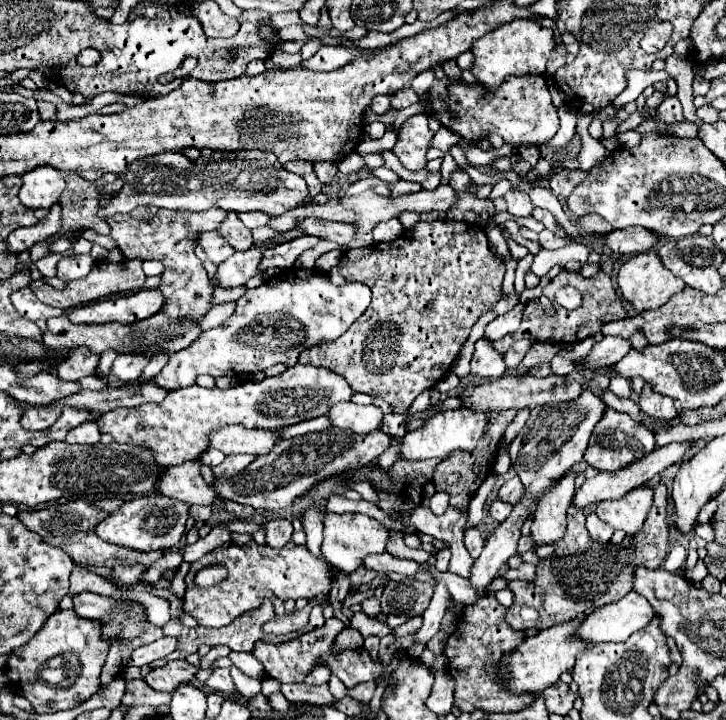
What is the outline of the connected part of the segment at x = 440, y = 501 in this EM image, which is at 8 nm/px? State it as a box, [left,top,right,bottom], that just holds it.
[421,493,445,515]

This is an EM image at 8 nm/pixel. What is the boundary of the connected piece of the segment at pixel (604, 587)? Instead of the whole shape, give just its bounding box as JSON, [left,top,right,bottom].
[507,485,669,629]

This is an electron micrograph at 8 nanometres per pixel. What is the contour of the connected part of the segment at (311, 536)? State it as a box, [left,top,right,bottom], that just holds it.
[303,507,323,555]

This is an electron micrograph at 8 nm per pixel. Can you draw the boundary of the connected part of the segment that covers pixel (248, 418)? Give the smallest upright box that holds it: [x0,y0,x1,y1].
[97,365,353,465]

